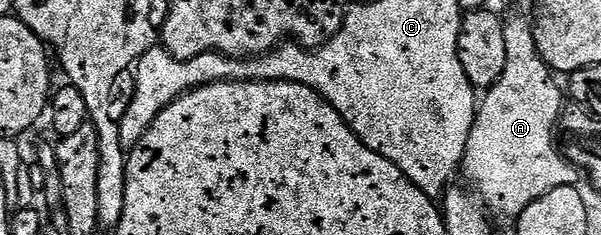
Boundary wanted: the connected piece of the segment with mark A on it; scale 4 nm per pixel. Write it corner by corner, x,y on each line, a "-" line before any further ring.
527,16
507,18
504,21
504,34
506,71
502,71
498,83
494,83
479,102
474,127
466,143
462,177
464,173
465,179
469,181
467,184
474,190
475,196
493,214
496,212
500,217
515,219
522,215
522,211
526,211
526,207
530,207
530,203
534,203
534,199
546,195
546,191
554,191
554,187
576,185
582,174
576,166
565,159
558,144
558,122
565,108
563,105
566,97
561,86
560,89
556,86
557,78
552,69
539,54
533,33
533,22

